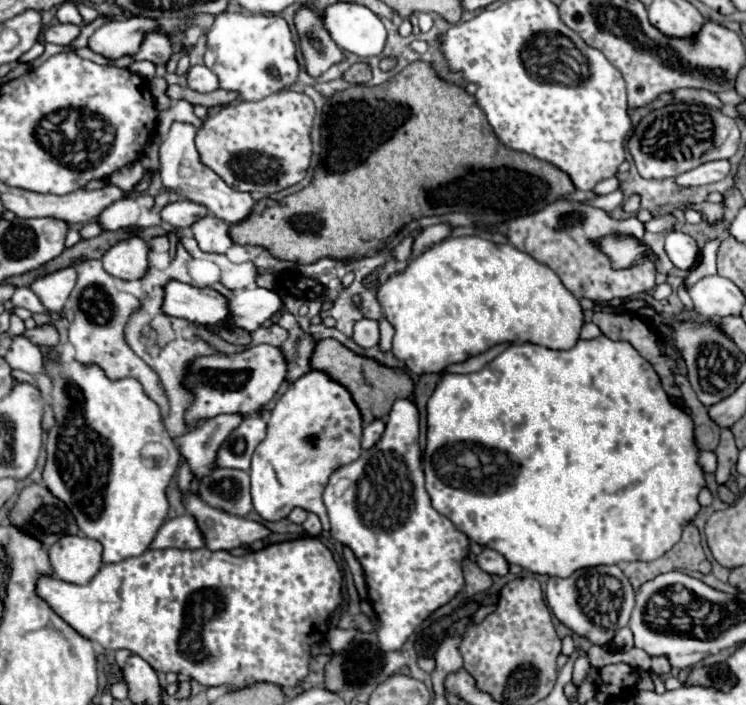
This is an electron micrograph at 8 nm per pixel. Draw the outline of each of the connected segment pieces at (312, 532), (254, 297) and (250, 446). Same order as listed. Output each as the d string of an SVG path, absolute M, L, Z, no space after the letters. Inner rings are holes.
M309 514L301 526L303 526L303 532L307 536L319 536L321 534L321 522L319 522L317 514Z
M245 288L235 292L233 298L227 300L229 316L225 320L227 326L237 326L247 332L257 330L267 318L281 310L281 298L275 292L265 288Z
M245 416L241 424L219 446L215 464L219 468L237 468L247 472L249 460L263 438L265 438L265 420L259 416Z

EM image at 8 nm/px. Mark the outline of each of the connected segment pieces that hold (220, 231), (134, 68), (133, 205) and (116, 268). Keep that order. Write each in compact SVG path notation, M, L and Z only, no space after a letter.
M203 216L191 224L193 236L203 252L227 252L233 246L229 240L229 224L213 216Z
M133 60L133 62L129 64L129 70L131 70L133 74L141 76L141 78L147 78L147 80L151 80L151 78L155 76L155 66L153 66L151 62L147 62L147 60L141 60L141 62Z
M147 194L127 196L127 198L121 198L121 200L113 202L111 206L107 206L95 218L95 222L99 222L103 230L131 228L131 226L137 226L137 220L139 220L141 210L143 208L151 208L151 206L153 206L153 198L147 196Z
M131 236L111 246L101 262L111 276L121 280L139 280L147 272L147 254L147 244L139 236Z

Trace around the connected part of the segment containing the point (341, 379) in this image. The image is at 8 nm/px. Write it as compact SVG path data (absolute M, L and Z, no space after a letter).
M323 338L323 340L315 342L315 350L311 354L311 370L325 372L331 380L335 380L337 384L341 384L343 388L349 390L353 402L357 404L357 408L361 412L363 422L387 418L393 400L409 398L413 394L413 382L405 372L385 368L385 366L377 364L375 360L357 356L355 352L351 352L349 348L345 348L343 344L339 344L333 338Z

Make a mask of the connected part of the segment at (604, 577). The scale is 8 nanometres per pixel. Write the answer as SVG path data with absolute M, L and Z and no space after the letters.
M595 566L573 572L569 578L549 578L545 598L553 614L575 634L587 636L593 644L605 646L613 634L629 624L635 606L633 586L617 566Z

